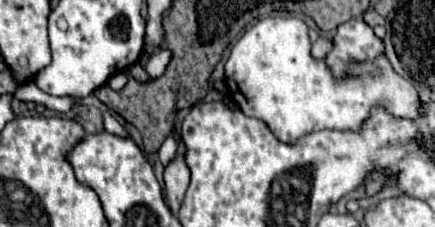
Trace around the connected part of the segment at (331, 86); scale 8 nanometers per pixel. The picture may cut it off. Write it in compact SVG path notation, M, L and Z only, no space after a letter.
M267 18L257 22L237 40L225 64L225 80L239 108L267 122L283 142L295 142L301 134L323 128L357 130L375 104L383 104L397 116L417 116L417 90L395 74L385 56L377 58L375 64L353 64L349 74L353 78L335 80L325 62L311 56L309 30L297 18Z

